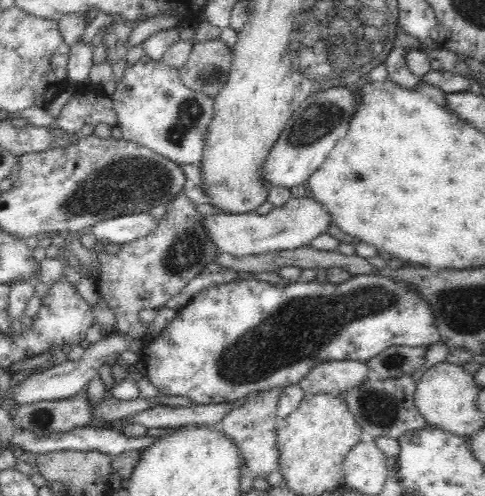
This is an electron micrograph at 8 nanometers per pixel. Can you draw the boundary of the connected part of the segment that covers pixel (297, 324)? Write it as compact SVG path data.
M356 274L352 275L348 280L340 282L340 284L328 281L323 283L317 283L316 281L303 283L299 280L296 282L283 281L282 283L272 284L268 281L243 276L229 283L214 285L201 290L186 306L181 307L177 311L174 320L171 320L160 334L157 334L144 346L143 355L140 359L145 362L147 370L146 379L157 388L159 394L188 396L196 404L218 404L238 400L238 398L247 396L250 393L259 393L265 390L299 384L302 378L308 376L312 369L315 369L323 362L356 360L366 363L367 360L374 358L374 356L380 354L389 346L430 346L430 344L434 344L438 340L441 340L441 334L430 305L417 293L415 288L404 286L389 276L382 274Z

